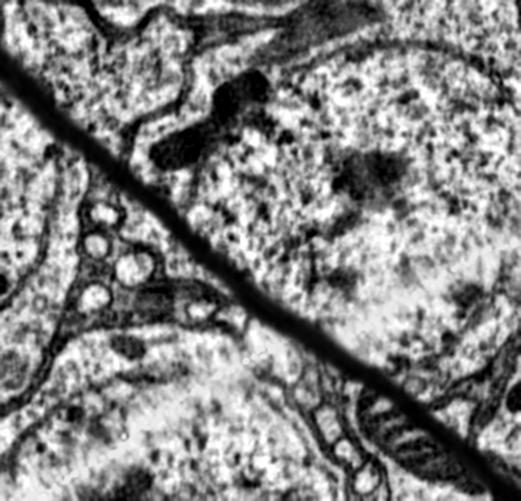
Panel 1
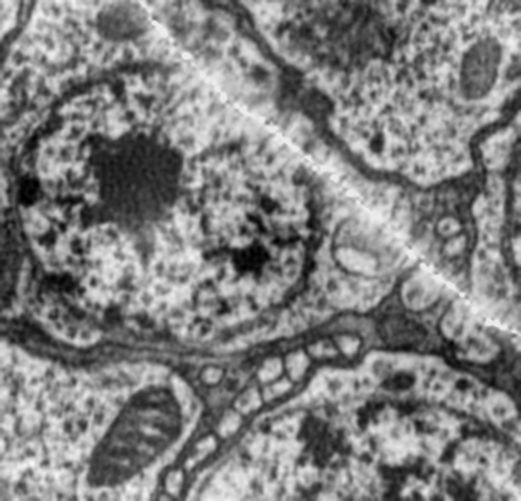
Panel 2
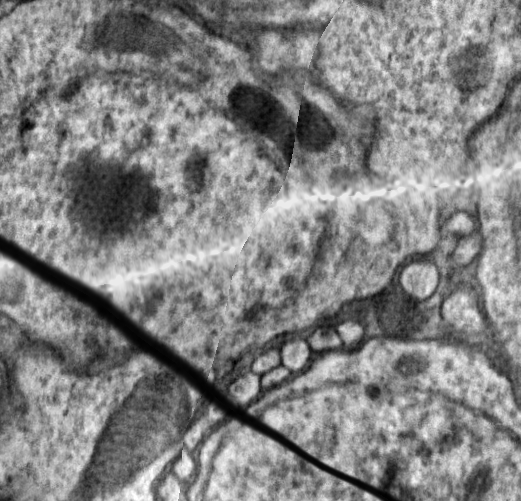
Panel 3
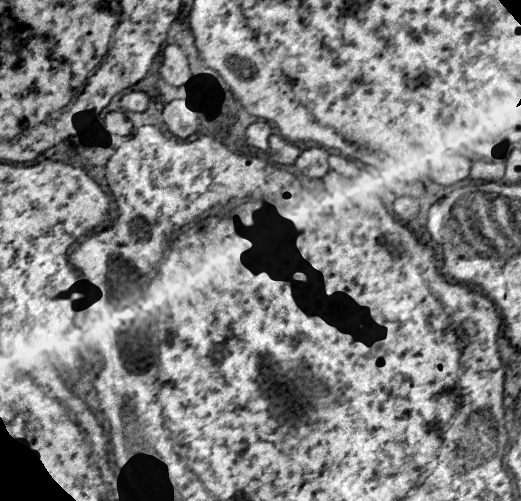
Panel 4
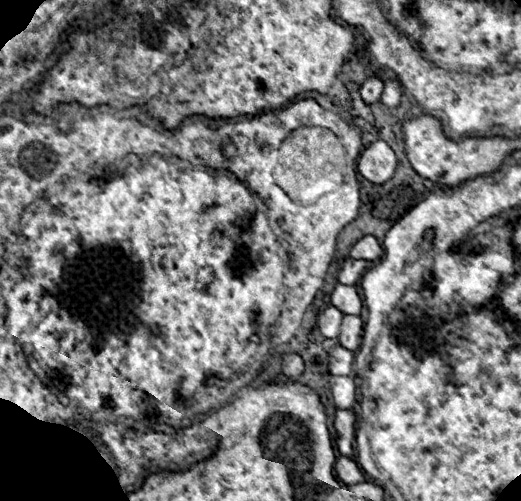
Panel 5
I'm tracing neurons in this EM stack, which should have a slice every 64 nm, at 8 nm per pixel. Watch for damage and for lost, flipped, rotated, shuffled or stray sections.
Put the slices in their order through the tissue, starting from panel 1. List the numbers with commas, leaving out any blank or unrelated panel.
1, 4, 3, 2, 5

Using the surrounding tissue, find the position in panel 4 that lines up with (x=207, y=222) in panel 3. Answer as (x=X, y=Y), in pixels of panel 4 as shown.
(x=248, y=309)

